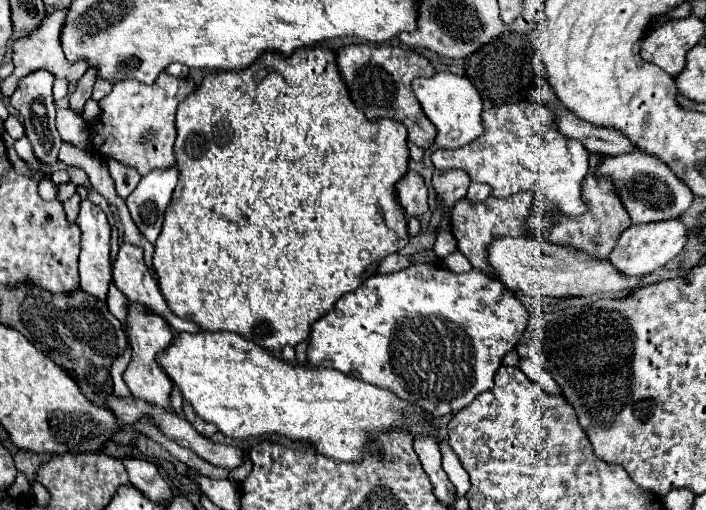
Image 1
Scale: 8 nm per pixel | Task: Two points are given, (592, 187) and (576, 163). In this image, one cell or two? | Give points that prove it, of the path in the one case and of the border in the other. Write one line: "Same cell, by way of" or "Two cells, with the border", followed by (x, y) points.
Two cells, with the border (544, 239), (560, 217), (577, 217), (587, 212), (587, 202), (582, 197), (582, 185), (587, 174), (590, 172), (590, 153)

